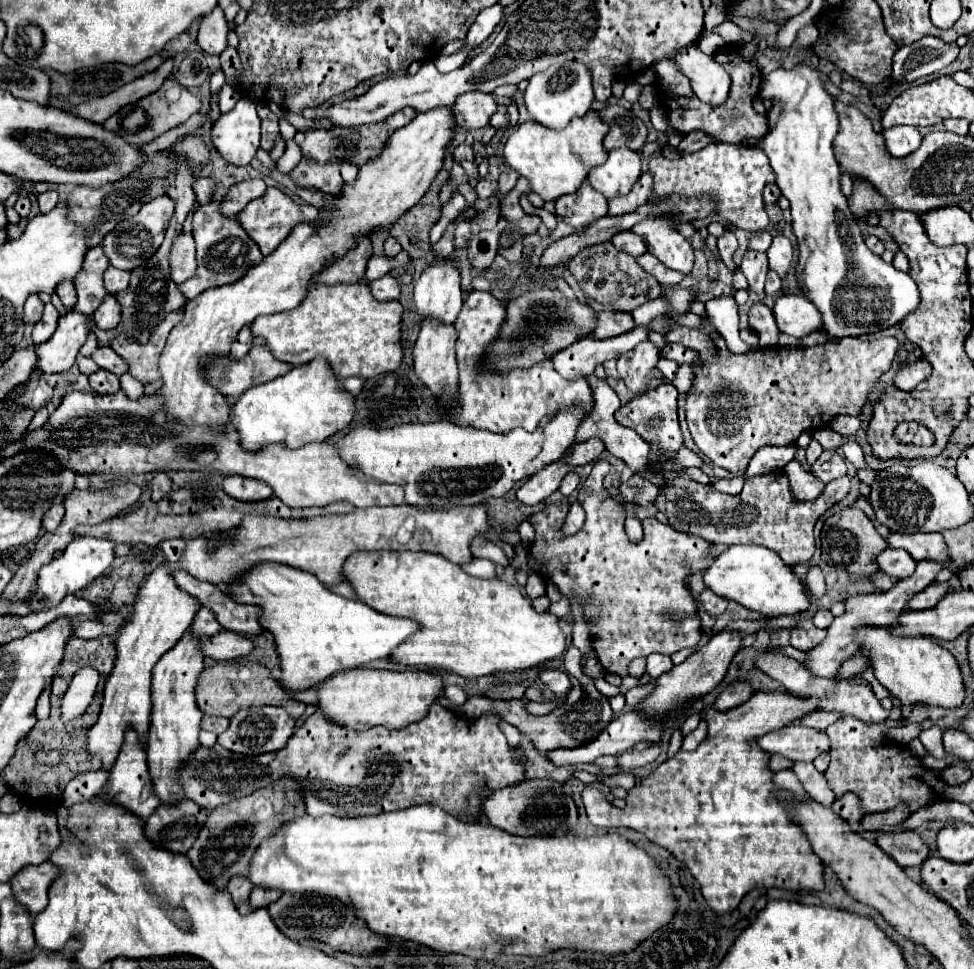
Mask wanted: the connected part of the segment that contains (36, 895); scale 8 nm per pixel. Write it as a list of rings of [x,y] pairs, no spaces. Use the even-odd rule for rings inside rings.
[[[51,861],[21,869],[9,881],[15,901],[19,901],[19,905],[23,905],[31,915],[37,915],[39,911],[45,909],[47,889],[57,875],[59,875],[59,869]]]

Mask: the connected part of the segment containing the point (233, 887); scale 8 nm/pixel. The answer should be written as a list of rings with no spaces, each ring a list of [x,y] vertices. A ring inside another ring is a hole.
[[[235,875],[235,879],[231,879],[227,889],[233,895],[233,901],[235,901],[239,913],[249,913],[251,911],[251,907],[249,907],[249,893],[251,893],[253,887],[247,883],[247,877]]]

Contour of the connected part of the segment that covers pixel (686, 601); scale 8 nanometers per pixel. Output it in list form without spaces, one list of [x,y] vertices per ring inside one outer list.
[[[597,461],[593,473],[585,479],[581,487],[583,495],[583,509],[587,513],[587,521],[583,529],[575,535],[563,535],[561,527],[567,517],[569,501],[547,505],[543,511],[535,513],[529,521],[535,529],[535,541],[529,545],[529,557],[541,565],[541,573],[557,585],[557,589],[569,599],[589,599],[583,607],[585,621],[593,623],[589,629],[591,645],[599,663],[605,667],[607,673],[617,673],[621,677],[627,675],[627,665],[635,657],[647,657],[651,653],[673,655],[685,647],[695,647],[697,629],[701,633],[701,621],[697,621],[697,601],[689,591],[685,577],[705,571],[711,565],[715,555],[711,553],[711,543],[705,539],[675,531],[671,525],[663,525],[657,519],[645,519],[645,535],[639,543],[629,541],[623,523],[625,523],[625,507],[607,493],[603,487],[603,477],[609,471],[607,461]]]

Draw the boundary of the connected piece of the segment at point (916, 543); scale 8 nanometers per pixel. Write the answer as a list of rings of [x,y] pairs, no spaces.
[[[891,533],[887,537],[889,547],[901,547],[905,549],[915,561],[921,559],[933,559],[941,563],[943,567],[949,567],[949,557],[947,557],[947,545],[943,541],[941,533]]]

